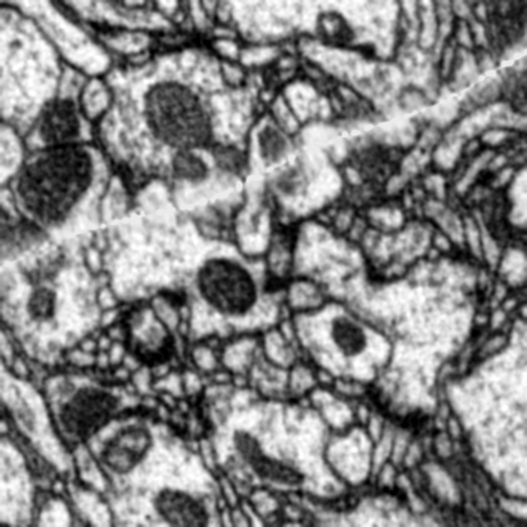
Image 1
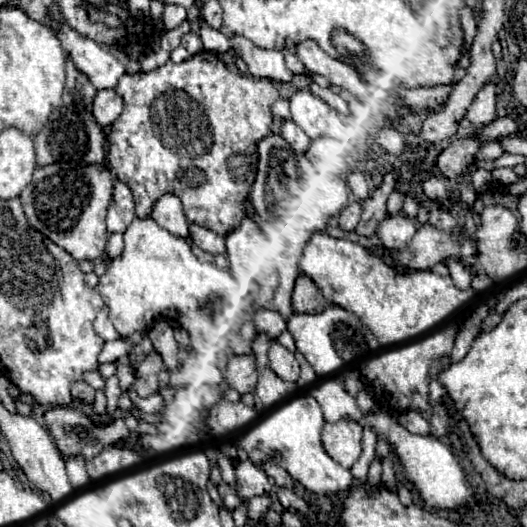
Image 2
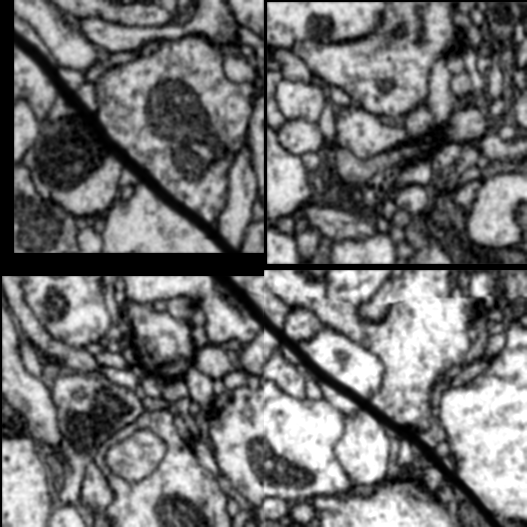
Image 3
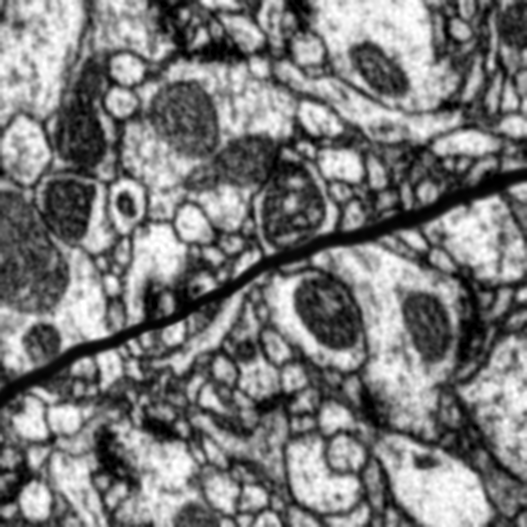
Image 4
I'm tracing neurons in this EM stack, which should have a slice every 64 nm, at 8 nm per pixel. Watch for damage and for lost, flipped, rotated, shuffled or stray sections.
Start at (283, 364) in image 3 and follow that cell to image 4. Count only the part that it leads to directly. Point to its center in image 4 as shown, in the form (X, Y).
(258, 379)

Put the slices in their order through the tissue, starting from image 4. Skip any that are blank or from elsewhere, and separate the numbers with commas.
4, 2, 1, 3

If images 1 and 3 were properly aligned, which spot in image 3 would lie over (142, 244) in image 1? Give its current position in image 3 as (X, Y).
(144, 225)

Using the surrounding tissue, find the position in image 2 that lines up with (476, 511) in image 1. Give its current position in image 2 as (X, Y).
(466, 493)

